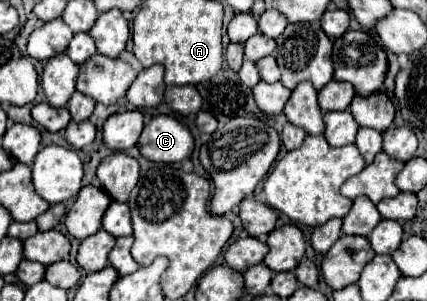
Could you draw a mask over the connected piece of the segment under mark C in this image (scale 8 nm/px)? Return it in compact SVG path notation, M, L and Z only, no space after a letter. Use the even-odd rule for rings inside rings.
M154 116L140 134L138 150L152 162L174 164L192 156L192 132L174 116Z

